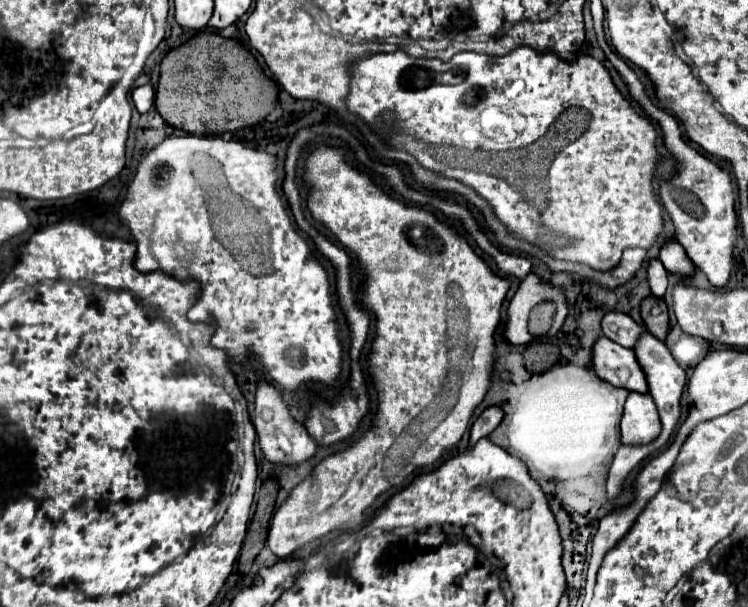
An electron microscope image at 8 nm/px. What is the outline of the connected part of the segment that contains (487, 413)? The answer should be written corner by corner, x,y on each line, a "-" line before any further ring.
489,406
487,410
483,410
481,416
471,426
471,444
475,444
479,438
489,436
499,426
501,420
503,420
503,410
499,406

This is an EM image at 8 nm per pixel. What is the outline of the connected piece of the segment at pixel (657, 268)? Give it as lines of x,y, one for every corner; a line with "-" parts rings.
651,260
649,268
647,268
647,280
651,286
653,296
663,298
665,290
667,290
667,270
663,268
661,260

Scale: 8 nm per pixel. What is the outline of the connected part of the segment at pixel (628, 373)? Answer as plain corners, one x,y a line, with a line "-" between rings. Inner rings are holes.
599,336
593,344
593,370
601,380
613,386
633,392
647,392
645,374
637,364
633,350
617,346
605,336

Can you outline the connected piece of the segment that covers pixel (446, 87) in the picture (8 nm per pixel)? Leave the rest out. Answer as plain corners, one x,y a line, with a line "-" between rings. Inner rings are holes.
521,46
521,48
517,48
517,50
513,50
511,54
507,54
507,56
501,56
501,58
497,58
497,56
485,56
485,54
475,54
475,52
459,52
459,54
455,54
449,62
441,62
441,60
421,60
421,58
411,58
411,56
407,56
403,50
397,50
397,52
393,52
393,54
375,54
375,56
369,56
369,58
363,58
363,60
357,60
353,66
351,66
351,72
353,72
353,80
351,80
351,92
349,92
349,98
347,98
347,106
349,106
349,110
351,112
355,112
355,114
359,114
375,132
383,132
383,134
387,134
387,132
393,132
393,136
391,136
391,144
395,146
395,148
405,148
407,152
411,152
417,160
419,160
419,164
421,166
425,166
425,168
429,168
429,170
433,170
433,172
441,172
443,176
447,176
447,178
457,178
457,180
461,180
461,182
465,182
467,186
471,186
471,188
475,188
475,192
479,192
491,206
493,206
493,210
495,210
495,214
497,214
497,218
513,232
513,234
517,234
519,238
525,238
525,240
529,240
529,242
533,242
533,244
539,244
539,246
547,246
547,248
551,248
549,252
555,256
555,258
561,258
561,260
571,260
571,262
583,262
583,264
587,264
587,266
591,266
591,268
595,268
595,270
609,270
609,268
613,268
613,266
617,266
619,264
619,258
621,258
621,254
623,254
623,250
625,248
635,248
635,246
639,246
639,248
649,248
653,242
655,242
655,238
659,236
659,232
663,230
663,224
655,224
655,216
661,216
661,204
659,204
659,200
657,200
657,196
653,194
653,186
651,186
651,178
653,178
653,170
655,170
655,166
657,166
657,150
655,150
655,138
657,138
657,134
655,134
655,130
653,130
653,126
651,126
651,122
645,118
645,116
639,116
635,110
633,110
633,106
631,106
631,102
615,88
615,84
611,82
611,76
607,74
607,70
603,68
603,64
599,64
595,58
591,58
591,56
585,56
585,54
581,54
579,58
577,58
577,62
573,62
573,64
567,64
567,62
563,62
563,60
559,60
555,54
537,54
535,50
531,50
531,48
527,48
527,46
-
543,140
575,140
575,142
571,142
571,144
567,144
561,152
557,152
557,154
553,154
553,148
551,148
551,152
547,154
547,146
543,146
541,142
-
547,156
555,156
551,162
547,162

